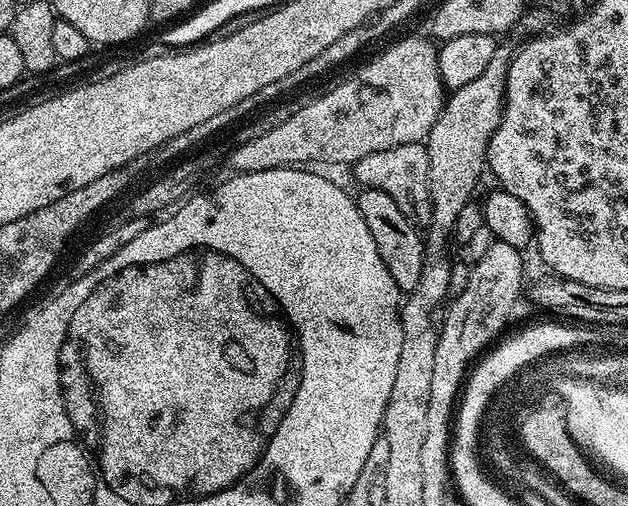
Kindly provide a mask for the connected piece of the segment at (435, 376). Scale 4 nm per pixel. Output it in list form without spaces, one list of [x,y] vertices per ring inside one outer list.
[[[494,240],[487,253],[472,262],[467,287],[448,302],[449,310],[447,305],[440,318],[435,363],[431,370],[431,399],[427,399],[427,428],[421,448],[421,466],[426,473],[450,468],[451,422],[455,417],[459,390],[465,385],[467,374],[482,350],[492,346],[505,333],[505,324],[521,297],[521,280],[525,277],[521,257],[522,250]]]

